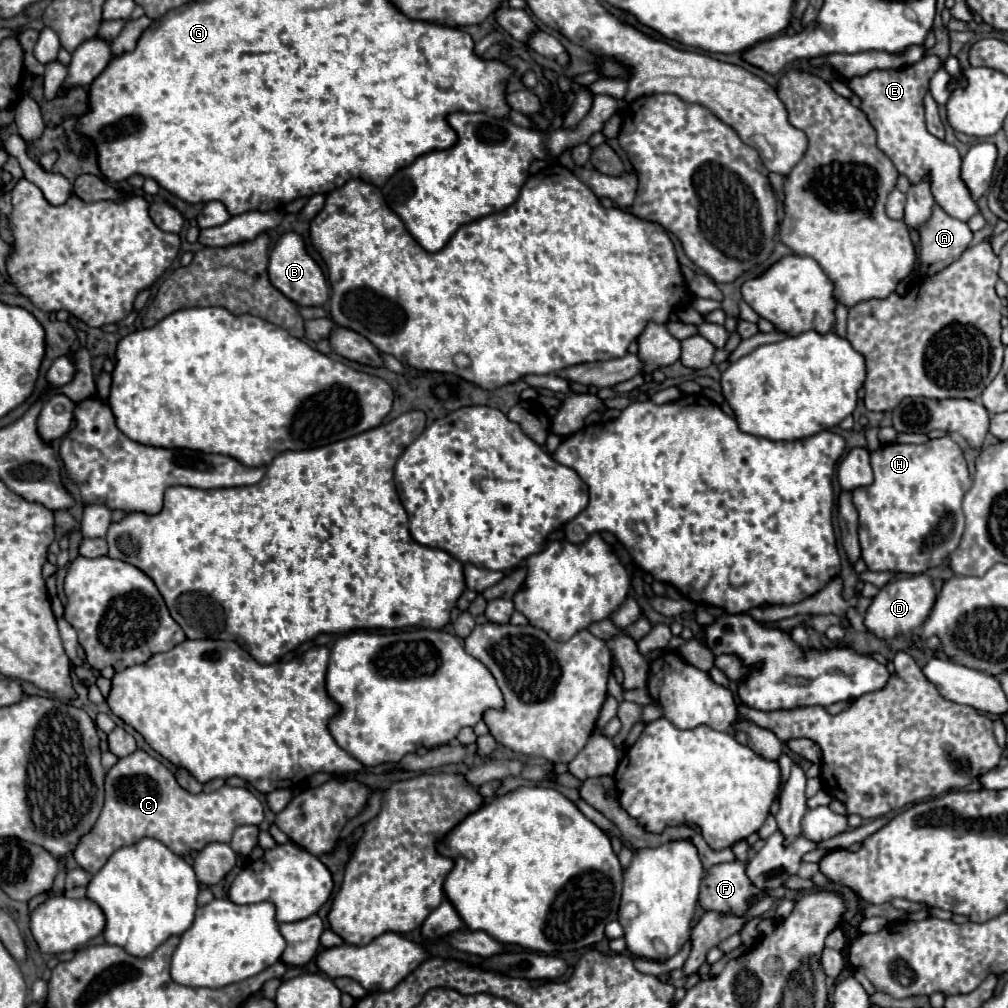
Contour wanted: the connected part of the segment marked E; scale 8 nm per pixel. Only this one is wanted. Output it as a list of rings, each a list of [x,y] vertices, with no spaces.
[[[926,54],[920,62],[900,70],[874,70],[872,74],[850,78],[848,86],[860,96],[860,108],[878,134],[878,148],[894,162],[898,172],[908,176],[910,182],[916,182],[916,178],[924,176],[924,170],[932,170],[932,194],[936,204],[954,218],[968,222],[980,208],[960,176],[960,154],[954,146],[932,136],[924,122],[924,94],[940,66],[942,62],[936,56]]]

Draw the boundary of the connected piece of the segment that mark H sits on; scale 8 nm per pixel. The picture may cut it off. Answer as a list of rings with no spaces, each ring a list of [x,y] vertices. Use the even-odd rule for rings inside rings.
[[[936,438],[928,444],[886,444],[880,446],[874,454],[874,482],[852,492],[854,506],[860,516],[860,546],[862,560],[872,572],[904,572],[904,574],[922,574],[930,568],[942,566],[944,558],[956,550],[962,532],[964,532],[964,514],[962,498],[972,486],[968,474],[968,464],[962,456],[960,446],[950,438]]]

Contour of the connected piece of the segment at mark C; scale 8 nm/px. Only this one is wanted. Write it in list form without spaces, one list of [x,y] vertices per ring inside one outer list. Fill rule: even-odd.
[[[136,750],[128,758],[120,758],[116,766],[112,766],[106,774],[106,802],[102,808],[102,814],[96,822],[96,826],[80,838],[80,844],[74,850],[76,862],[90,874],[96,874],[112,856],[122,846],[132,846],[142,838],[156,838],[164,842],[174,854],[178,856],[188,856],[192,850],[202,850],[210,842],[230,842],[232,832],[236,826],[242,824],[260,824],[264,820],[264,808],[262,802],[248,790],[248,788],[232,788],[232,786],[222,786],[218,792],[206,794],[190,794],[184,790],[172,770],[168,770],[162,762],[156,758],[148,756],[144,750]]]

